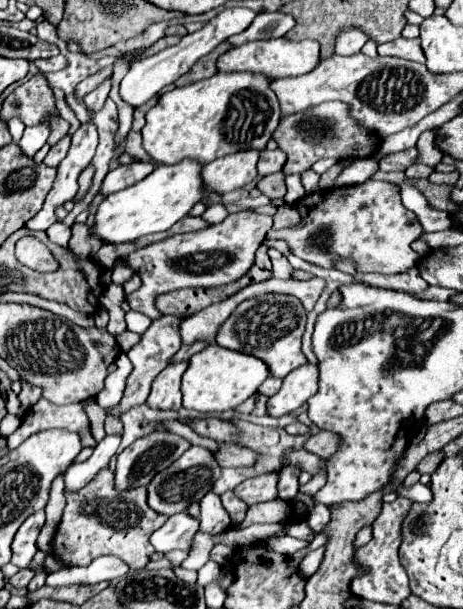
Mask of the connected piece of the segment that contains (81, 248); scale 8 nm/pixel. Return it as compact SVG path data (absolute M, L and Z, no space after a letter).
M75 222L71 230L69 248L77 259L90 258L101 248L100 240L90 234L90 227L86 224Z

